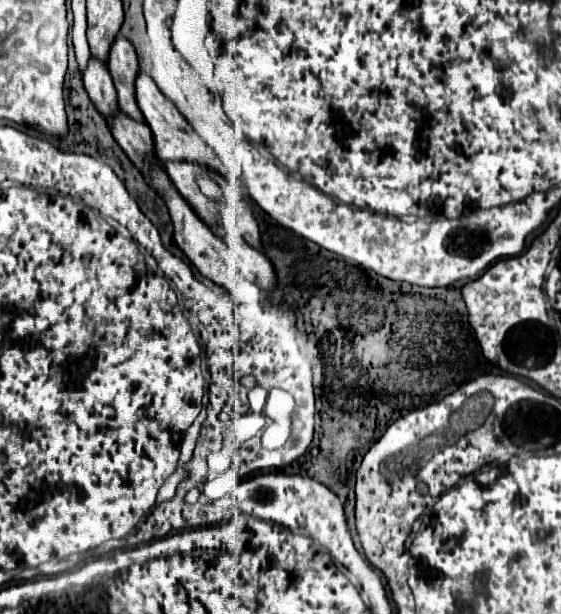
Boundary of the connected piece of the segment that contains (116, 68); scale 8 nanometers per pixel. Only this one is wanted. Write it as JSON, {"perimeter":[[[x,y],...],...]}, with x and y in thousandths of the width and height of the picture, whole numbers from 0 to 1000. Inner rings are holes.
{"perimeter":[[[217,57],[207,60],[207,67],[196,80],[193,116],[196,116],[207,148],[210,148],[214,178],[225,178],[225,184],[232,184],[232,191],[246,191],[246,197],[253,197],[253,184],[246,184],[246,171],[239,164],[239,125],[246,125],[246,119],[250,119],[246,93],[242,93],[235,70]]]}

